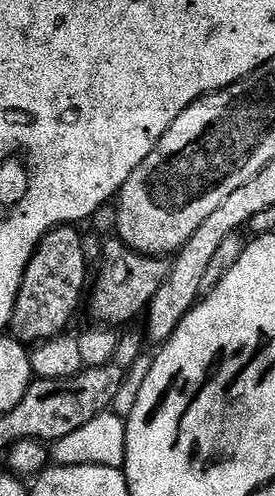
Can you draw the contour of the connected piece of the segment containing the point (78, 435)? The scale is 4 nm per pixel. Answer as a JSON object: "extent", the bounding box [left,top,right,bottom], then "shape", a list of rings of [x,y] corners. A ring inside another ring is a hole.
{"extent":[51,351,155,468],"shape":[[[144,351],[140,358],[133,363],[133,367],[126,374],[120,390],[111,403],[112,411],[105,411],[98,414],[87,425],[81,426],[75,433],[70,433],[68,437],[57,440],[51,450],[51,458],[57,466],[67,467],[78,464],[102,464],[105,467],[121,468],[126,461],[127,433],[125,419],[129,418],[132,409],[135,408],[136,399],[139,397],[140,388],[144,385],[144,380],[148,377],[149,370],[154,364],[155,354]]]}

